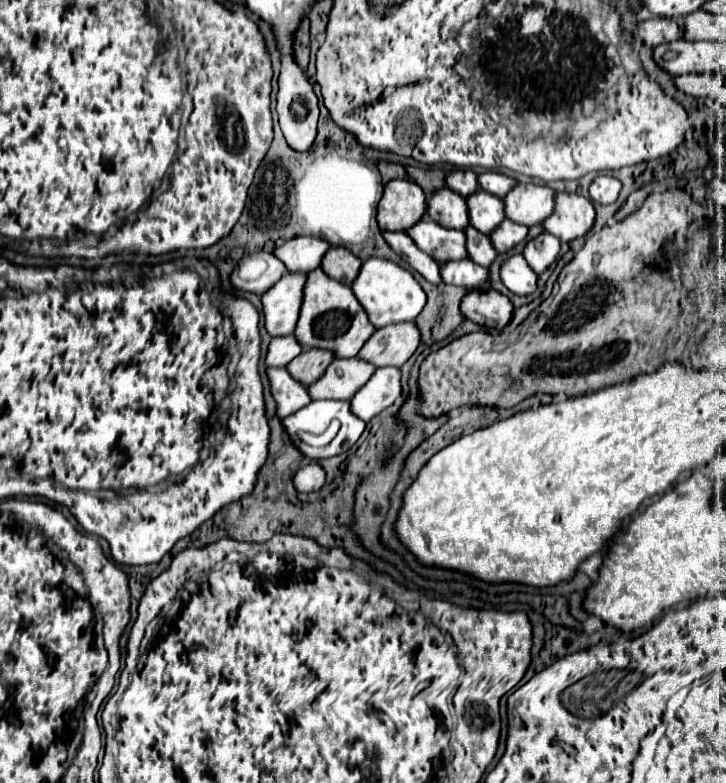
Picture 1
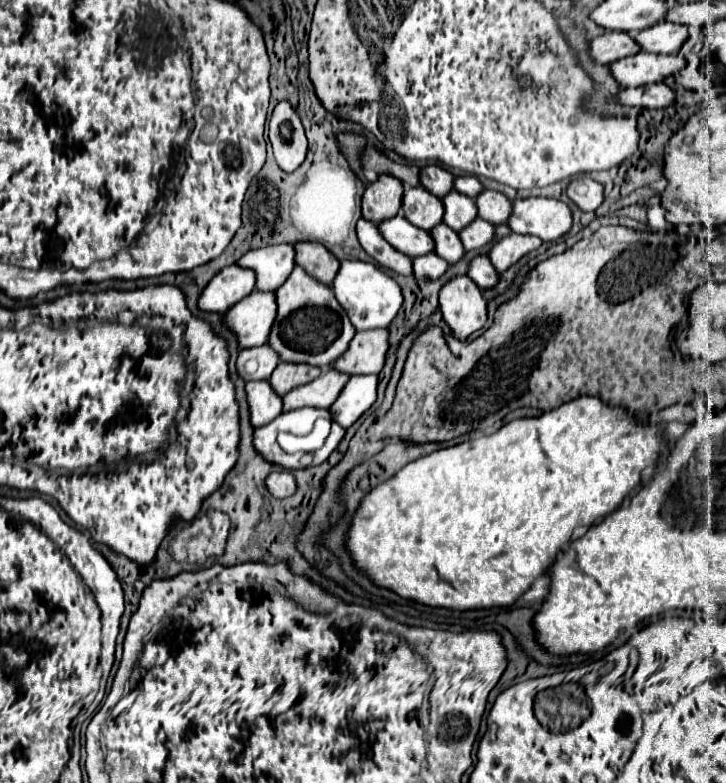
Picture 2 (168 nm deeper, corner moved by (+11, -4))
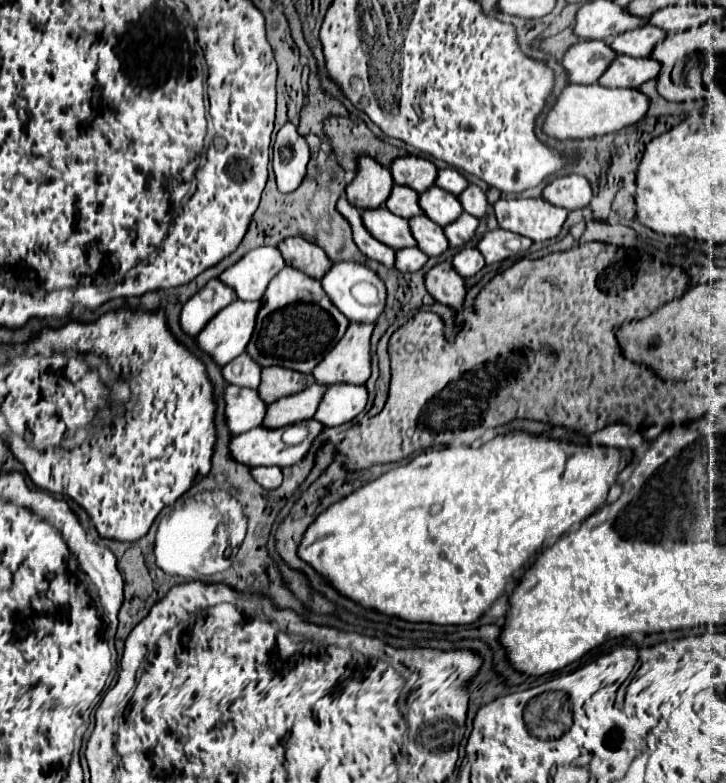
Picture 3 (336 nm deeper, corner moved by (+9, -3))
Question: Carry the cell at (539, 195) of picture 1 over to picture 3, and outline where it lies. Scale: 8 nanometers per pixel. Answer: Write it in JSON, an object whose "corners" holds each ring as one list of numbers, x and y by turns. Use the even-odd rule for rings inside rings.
{"corners":[[469,186,465,192,459,194,459,202,463,204,465,212,473,214,475,218,487,218,489,216,489,202,487,202,487,196,485,192,479,188,479,186]]}

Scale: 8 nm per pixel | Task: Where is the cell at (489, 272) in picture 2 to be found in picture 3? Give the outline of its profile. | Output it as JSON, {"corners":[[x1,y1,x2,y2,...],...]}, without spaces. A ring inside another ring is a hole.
{"corners":[[463,248,459,254,455,254,453,266,463,278,471,278,485,266,485,260,477,248]]}

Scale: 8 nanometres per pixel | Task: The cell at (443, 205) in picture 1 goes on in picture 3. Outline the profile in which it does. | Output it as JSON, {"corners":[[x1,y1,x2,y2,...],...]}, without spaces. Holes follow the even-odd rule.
{"corners":[[393,186,393,192,385,204,393,214,401,216,401,218,413,218,413,216,421,216,423,208,419,206,419,194,415,190,409,190,405,186]]}

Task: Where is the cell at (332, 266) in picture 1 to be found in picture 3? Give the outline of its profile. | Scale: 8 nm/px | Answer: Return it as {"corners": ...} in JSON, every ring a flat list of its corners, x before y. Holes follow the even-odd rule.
{"corners":[[301,236,287,238,277,248,281,250,287,266,301,270,315,280,321,280,329,272,329,268,333,266,333,262,329,260,329,256,325,254,323,248,319,248,313,242,307,242]]}

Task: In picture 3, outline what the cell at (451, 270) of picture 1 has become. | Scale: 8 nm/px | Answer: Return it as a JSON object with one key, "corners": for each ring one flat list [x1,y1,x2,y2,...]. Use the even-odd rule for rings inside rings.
{"corners":[[403,248,403,250,397,250,395,266,401,272,419,272,427,260,429,258,419,248]]}

